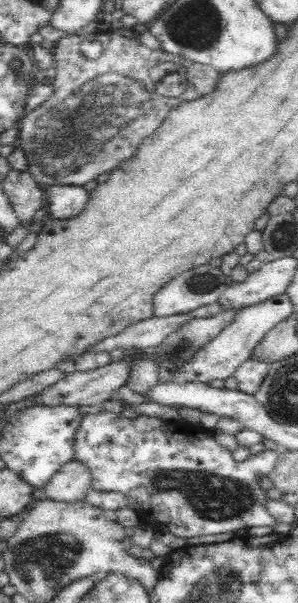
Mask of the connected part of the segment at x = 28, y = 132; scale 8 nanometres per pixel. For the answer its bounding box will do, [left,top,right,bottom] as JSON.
[16,24,219,188]

